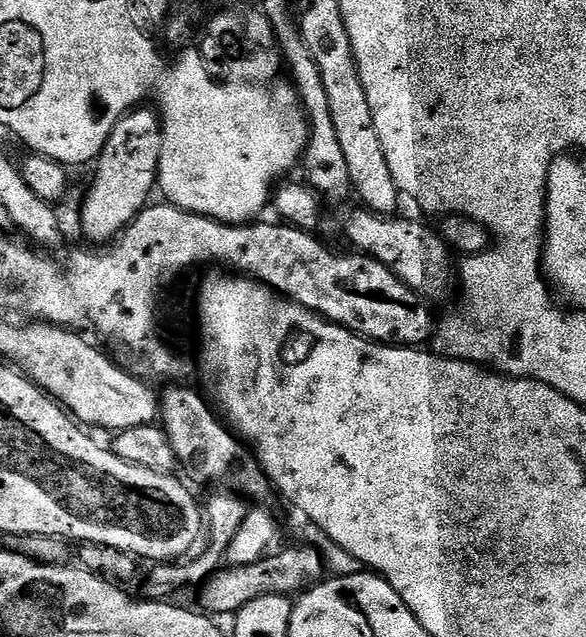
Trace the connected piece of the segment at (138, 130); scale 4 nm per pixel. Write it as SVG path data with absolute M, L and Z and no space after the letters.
M137 107L117 119L99 157L94 162L96 170L92 173L92 186L84 197L84 206L80 209L80 229L83 235L94 245L109 244L123 233L126 226L149 204L152 189L157 188L156 172L162 153L162 133L160 114L152 107Z

